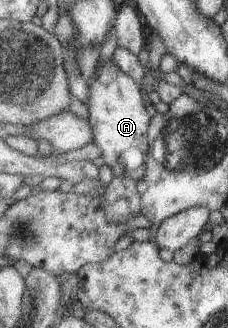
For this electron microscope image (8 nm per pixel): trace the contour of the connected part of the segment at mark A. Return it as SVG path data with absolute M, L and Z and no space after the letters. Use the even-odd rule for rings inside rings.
M111 57L103 64L98 60L95 74L87 82L88 118L95 132L95 143L100 147L106 165L116 176L126 176L136 181L142 179L147 173L148 165L152 164L149 140L151 117L146 109L146 95L140 89L139 81L126 75Z

